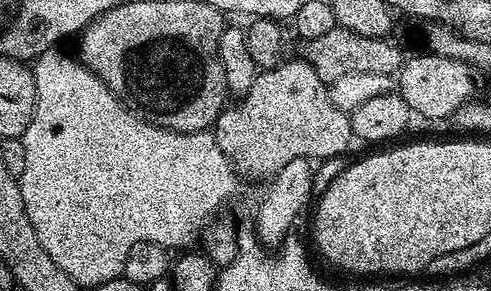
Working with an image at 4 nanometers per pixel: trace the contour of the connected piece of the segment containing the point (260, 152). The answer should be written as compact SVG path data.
M301 57L258 72L255 83L240 103L233 104L221 110L213 134L219 149L242 174L272 177L294 159L316 161L335 157L353 141L353 128L346 110L332 103L328 84Z

